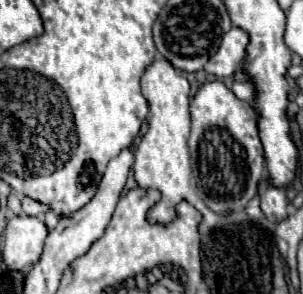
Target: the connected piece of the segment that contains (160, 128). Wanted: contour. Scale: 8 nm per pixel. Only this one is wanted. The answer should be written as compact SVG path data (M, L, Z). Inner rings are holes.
M168 59L152 61L144 75L142 75L142 95L148 101L150 115L148 115L148 129L140 137L140 143L134 147L134 179L140 187L156 187L162 193L158 205L150 209L150 221L168 223L174 215L174 205L182 199L190 201L204 217L200 225L200 233L210 231L216 223L226 219L228 215L216 215L208 209L196 195L196 189L190 185L190 155L188 155L188 135L190 135L190 85L188 79L168 63Z

